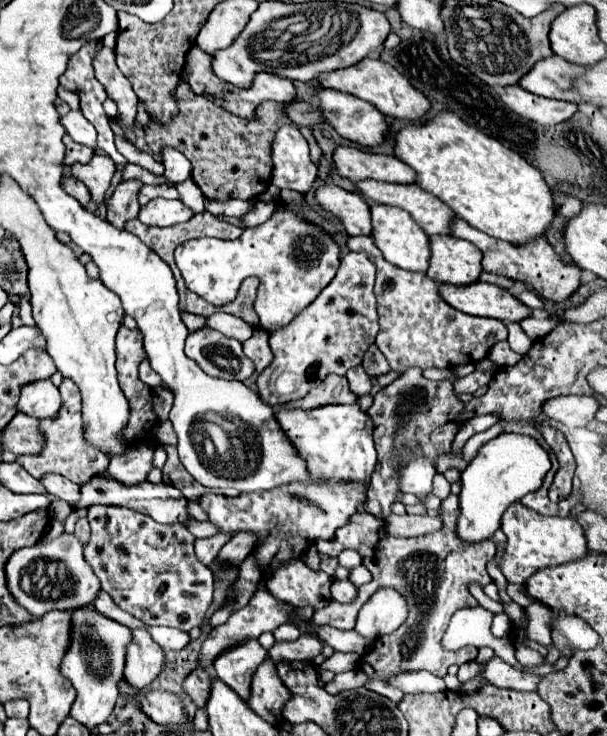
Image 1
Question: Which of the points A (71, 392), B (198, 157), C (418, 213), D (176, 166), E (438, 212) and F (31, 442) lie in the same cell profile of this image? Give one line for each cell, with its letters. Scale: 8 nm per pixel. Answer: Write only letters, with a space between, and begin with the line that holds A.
A
B
C E
D
F

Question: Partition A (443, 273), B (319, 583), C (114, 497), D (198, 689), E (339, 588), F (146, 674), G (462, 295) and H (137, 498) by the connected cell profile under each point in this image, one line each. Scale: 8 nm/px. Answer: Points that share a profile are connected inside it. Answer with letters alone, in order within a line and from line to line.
A
B
C H
D
E
F
G

